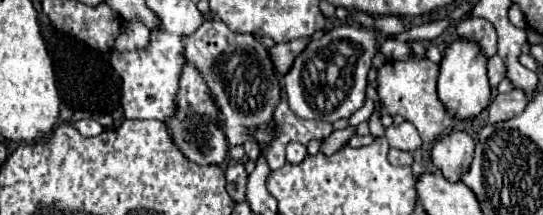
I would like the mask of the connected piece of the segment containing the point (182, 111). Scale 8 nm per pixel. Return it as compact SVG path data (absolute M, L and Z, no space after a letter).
M184 64L180 74L180 86L176 92L176 112L174 116L166 118L166 128L172 138L172 142L180 148L180 152L198 166L220 166L228 156L228 142L224 136L224 130L218 126L218 106L214 104L208 86L204 80L200 80L200 72L192 68L192 64Z

